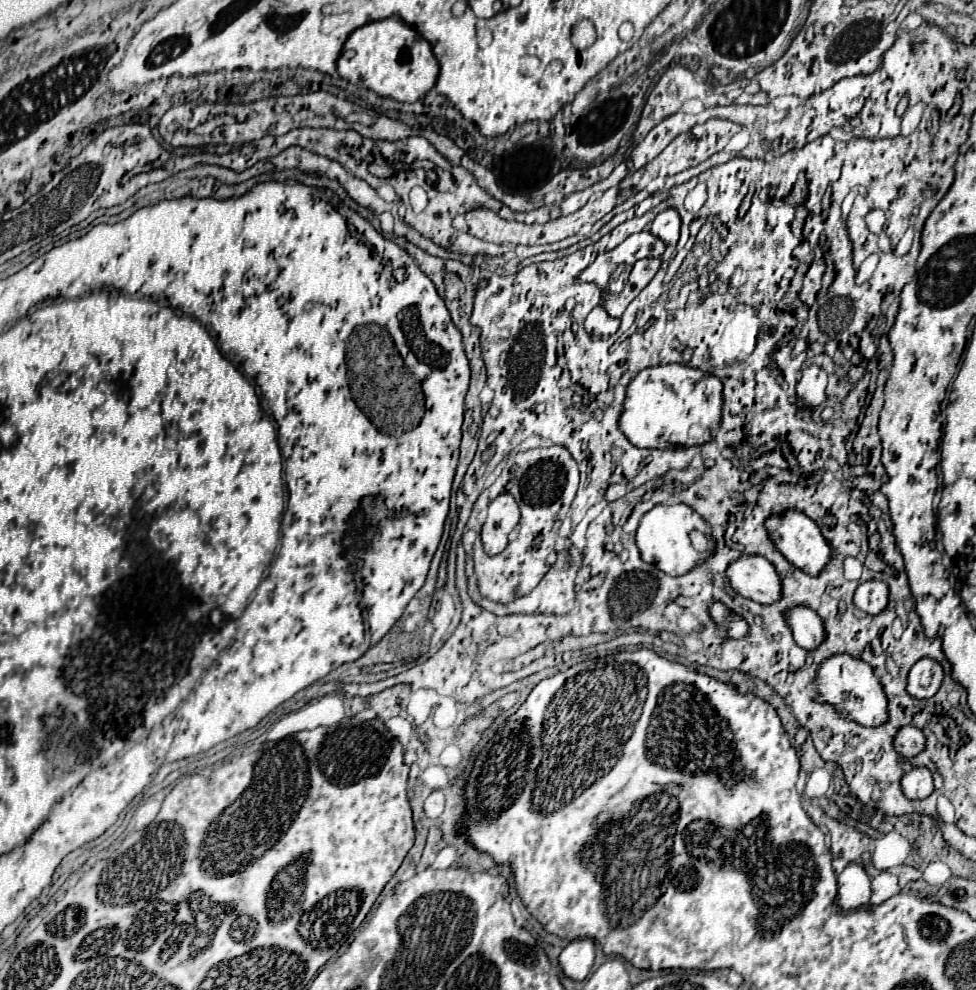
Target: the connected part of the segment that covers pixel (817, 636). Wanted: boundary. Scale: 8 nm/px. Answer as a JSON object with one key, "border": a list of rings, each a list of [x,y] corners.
{"border":[[[809,607],[791,609],[787,613],[787,623],[793,629],[793,637],[795,637],[797,645],[807,651],[815,651],[827,639],[823,621]]]}

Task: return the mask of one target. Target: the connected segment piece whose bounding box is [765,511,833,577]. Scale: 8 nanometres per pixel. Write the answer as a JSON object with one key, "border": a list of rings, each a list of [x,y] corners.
{"border":[[[787,511],[783,517],[771,517],[771,519],[767,519],[765,525],[769,527],[771,539],[773,539],[775,547],[783,553],[783,557],[789,559],[789,563],[793,563],[795,567],[799,567],[807,575],[815,577],[815,575],[819,575],[831,563],[833,549],[831,549],[829,541],[821,535],[821,531],[815,525],[815,521],[811,521],[803,513],[799,513],[799,511]]]}

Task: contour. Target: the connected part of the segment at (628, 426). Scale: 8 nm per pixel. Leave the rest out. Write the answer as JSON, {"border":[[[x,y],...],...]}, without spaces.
{"border":[[[673,363],[649,367],[637,373],[627,387],[625,409],[619,427],[635,447],[675,449],[695,447],[713,439],[723,415],[723,383],[701,369]]]}

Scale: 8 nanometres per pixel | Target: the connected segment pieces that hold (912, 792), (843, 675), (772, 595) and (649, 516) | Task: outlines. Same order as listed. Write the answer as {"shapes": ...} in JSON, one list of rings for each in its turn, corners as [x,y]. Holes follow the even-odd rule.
{"shapes":[[[[925,767],[907,771],[901,779],[901,789],[907,799],[927,799],[935,791],[931,771]]],[[[837,655],[827,663],[823,663],[819,667],[817,689],[819,689],[819,701],[837,707],[837,711],[845,713],[849,719],[857,721],[863,727],[879,727],[889,719],[883,685],[875,677],[873,669],[861,659],[853,659],[849,655]]],[[[741,557],[729,565],[731,587],[761,605],[773,605],[783,597],[783,585],[775,567],[763,557]]],[[[675,503],[675,505],[655,505],[649,513],[645,513],[645,517],[641,519],[639,523],[639,529],[637,529],[637,547],[641,551],[641,557],[643,561],[647,563],[655,563],[655,567],[667,575],[673,575],[673,577],[679,577],[679,575],[687,575],[691,569],[695,569],[699,563],[703,563],[709,555],[711,555],[711,549],[715,551],[715,541],[713,537],[709,535],[707,531],[707,523],[703,521],[703,517],[693,511],[689,505],[685,503]],[[691,531],[701,531],[703,535],[709,537],[711,541],[711,547],[709,551],[705,553],[697,553],[693,547],[691,547],[691,539],[689,539],[689,533]]]]}

